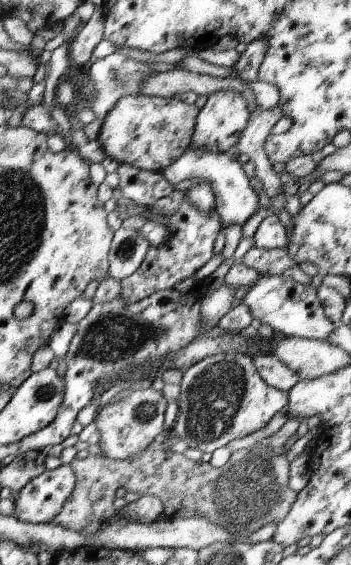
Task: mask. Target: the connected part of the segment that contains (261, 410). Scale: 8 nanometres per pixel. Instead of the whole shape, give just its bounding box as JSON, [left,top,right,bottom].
[172,354,288,454]

